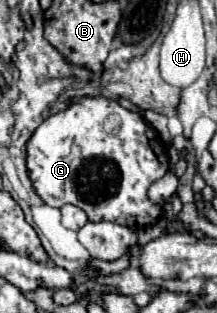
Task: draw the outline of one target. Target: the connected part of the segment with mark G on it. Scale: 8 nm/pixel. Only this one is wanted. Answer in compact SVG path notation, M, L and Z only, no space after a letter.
M82 97L68 109L50 115L26 143L26 169L34 191L50 207L72 203L86 211L90 221L112 221L130 229L142 229L162 217L162 205L148 199L148 187L168 171L164 145L142 115L120 107L114 99Z

